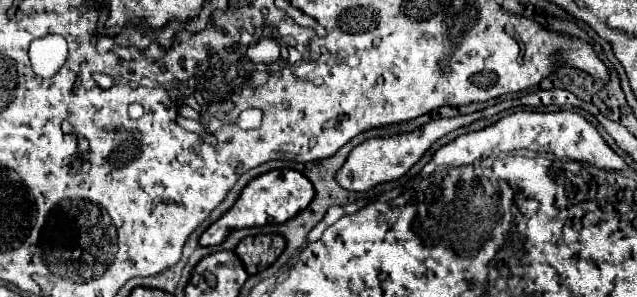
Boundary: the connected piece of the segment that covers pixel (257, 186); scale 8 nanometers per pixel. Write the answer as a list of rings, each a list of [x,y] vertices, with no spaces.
[[[281,168],[281,170],[271,170],[265,172],[257,178],[253,178],[241,192],[239,200],[217,220],[213,222],[203,234],[199,244],[201,246],[217,246],[221,244],[233,230],[237,228],[251,228],[251,226],[263,226],[263,224],[281,224],[287,222],[291,216],[301,212],[303,208],[309,206],[313,200],[315,190],[313,184],[309,182],[307,176],[303,176],[297,170],[291,168]]]

